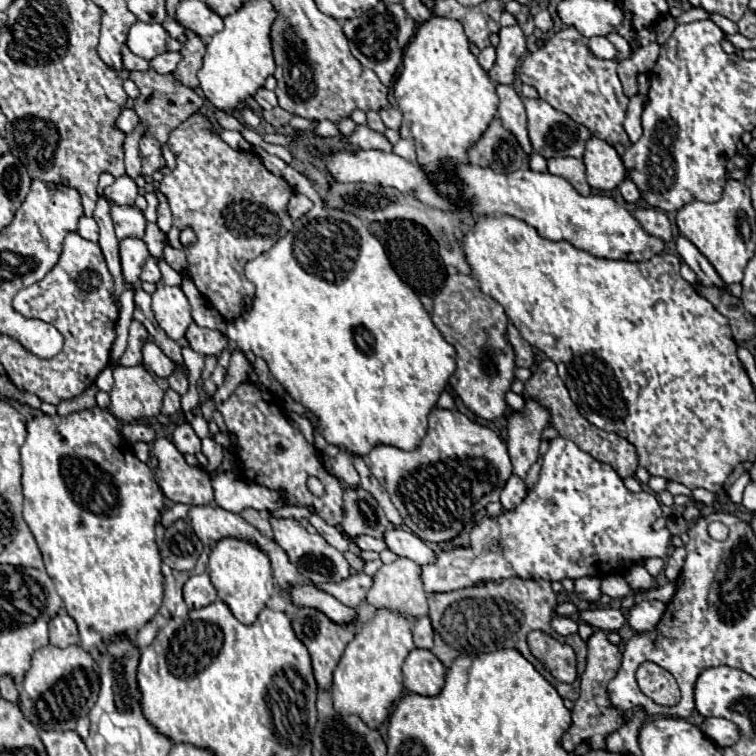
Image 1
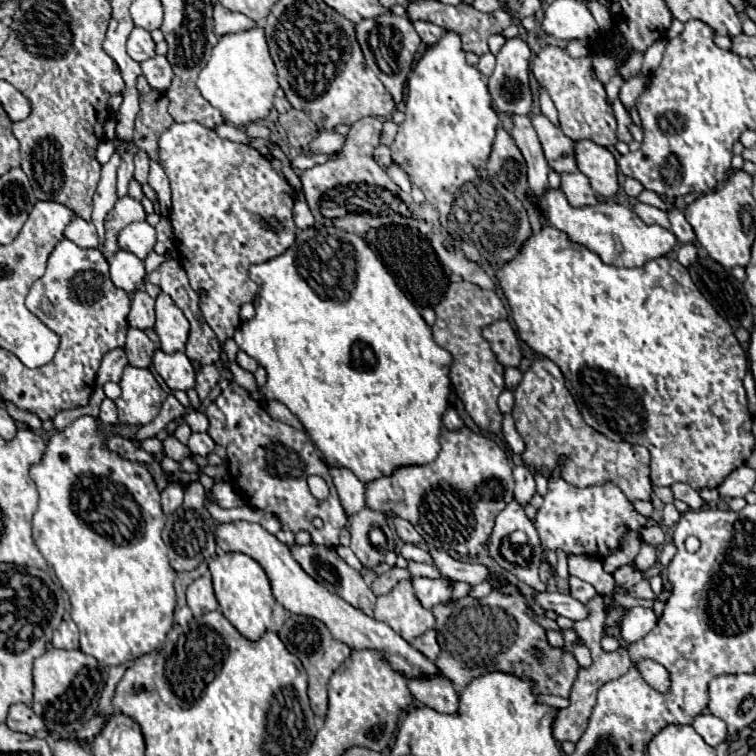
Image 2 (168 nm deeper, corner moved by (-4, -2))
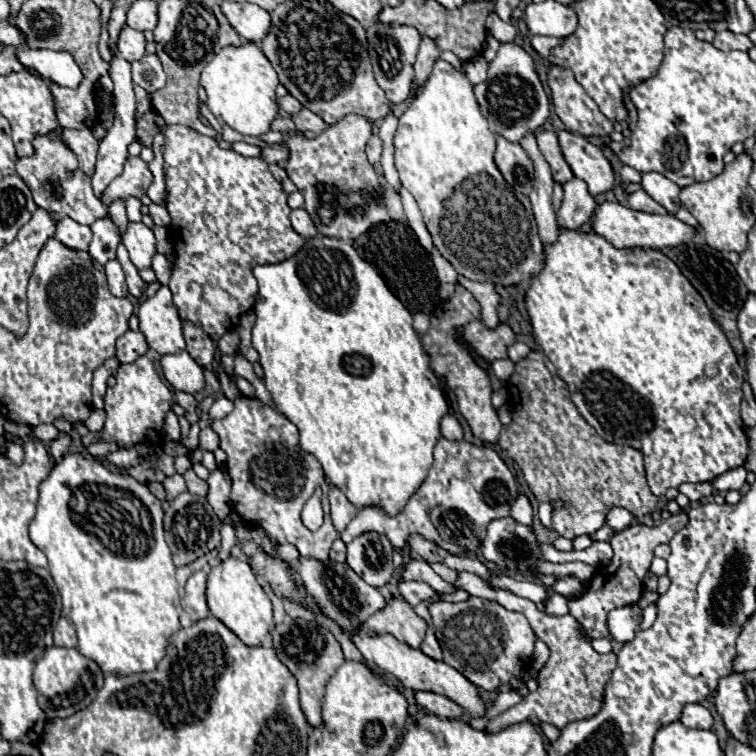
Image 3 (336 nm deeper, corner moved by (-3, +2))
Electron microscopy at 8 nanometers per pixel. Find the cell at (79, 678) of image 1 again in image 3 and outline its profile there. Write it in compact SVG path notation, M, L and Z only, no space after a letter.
M47 648L33 670L33 684L39 692L39 706L47 718L65 718L73 716L73 712L79 712L81 708L87 708L97 694L97 670L99 666L85 658L77 648Z

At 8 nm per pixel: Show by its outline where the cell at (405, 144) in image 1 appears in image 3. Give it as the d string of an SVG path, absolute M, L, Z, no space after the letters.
M433 246L433 262L435 262L435 270L437 270L437 278L439 282L457 282L457 270L449 264L449 260L445 260L441 256L441 252L437 252L437 246Z

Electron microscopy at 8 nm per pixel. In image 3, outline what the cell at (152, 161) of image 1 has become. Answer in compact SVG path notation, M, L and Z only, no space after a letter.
M129 156L123 174L109 184L101 202L109 206L117 198L129 198L129 196L143 198L151 182L153 182L153 174L149 172L147 162L143 162L139 156Z

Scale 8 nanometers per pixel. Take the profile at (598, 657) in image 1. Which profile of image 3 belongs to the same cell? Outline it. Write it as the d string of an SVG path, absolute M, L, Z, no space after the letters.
M457 572L457 580L453 582L453 588L465 590L471 596L497 600L505 608L525 614L531 628L535 630L537 638L547 642L549 648L551 648L551 656L547 660L547 666L543 666L539 670L539 688L535 692L527 694L523 698L523 702L519 702L517 706L505 710L501 716L497 716L493 722L489 722L487 724L489 732L497 732L497 730L501 730L501 728L505 728L509 724L515 724L515 722L533 720L533 714L535 714L535 718L539 722L553 724L553 726L557 726L561 730L569 722L585 720L585 718L591 718L593 714L599 712L601 702L603 702L603 690L605 690L607 680L611 678L611 672L615 670L617 656L613 652L611 654L595 652L593 646L591 646L591 638L581 632L585 628L581 628L581 624L577 624L577 620L571 614L567 614L567 616L549 616L545 612L539 612L537 606L531 600L519 598L519 596L511 594L511 592L493 590L479 576L475 576L471 572Z

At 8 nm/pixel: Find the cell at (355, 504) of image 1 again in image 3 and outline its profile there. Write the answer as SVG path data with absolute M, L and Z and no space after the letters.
M365 532L347 544L347 564L371 586L385 586L395 568L391 560L393 546L377 532Z

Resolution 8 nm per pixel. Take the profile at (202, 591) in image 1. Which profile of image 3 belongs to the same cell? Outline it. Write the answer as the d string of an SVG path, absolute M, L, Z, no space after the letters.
M199 570L185 584L185 610L189 612L191 620L201 620L211 614L205 596L205 582L207 582L207 574Z

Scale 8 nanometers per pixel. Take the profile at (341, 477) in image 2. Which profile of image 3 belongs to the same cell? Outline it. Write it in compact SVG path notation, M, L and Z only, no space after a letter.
M339 488L329 490L329 502L331 502L331 520L337 532L341 532L351 522L351 518L357 514L357 508L349 504L347 496Z

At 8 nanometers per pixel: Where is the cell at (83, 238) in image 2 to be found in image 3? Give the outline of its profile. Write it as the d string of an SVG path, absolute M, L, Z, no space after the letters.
M63 216L59 222L57 222L57 232L55 232L55 238L65 244L67 248L73 248L73 250L87 250L89 248L89 240L91 240L91 228L89 226L83 226L67 216Z

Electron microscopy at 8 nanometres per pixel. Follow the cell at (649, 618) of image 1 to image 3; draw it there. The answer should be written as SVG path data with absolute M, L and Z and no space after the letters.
M639 604L623 606L623 608L609 612L607 624L609 624L611 638L617 642L623 642L623 644L631 642L635 632L639 630L641 620L643 620L643 608Z

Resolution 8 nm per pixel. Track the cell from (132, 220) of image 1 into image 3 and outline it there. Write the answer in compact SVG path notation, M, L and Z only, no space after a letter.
M129 222L125 234L123 234L123 244L129 252L131 262L137 268L147 268L151 266L151 258L157 252L155 250L155 236L151 228L147 228L143 222Z

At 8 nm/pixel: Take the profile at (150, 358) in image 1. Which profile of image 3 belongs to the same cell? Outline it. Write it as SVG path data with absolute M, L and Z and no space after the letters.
M185 350L177 354L161 356L161 368L163 368L167 382L175 390L195 394L195 392L201 392L205 386L203 368Z

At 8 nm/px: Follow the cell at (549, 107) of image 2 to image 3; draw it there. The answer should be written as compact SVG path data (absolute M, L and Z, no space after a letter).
M561 130L557 136L565 160L569 162L573 174L587 182L591 196L609 192L615 186L615 172L601 148L591 144L587 138L565 130Z

